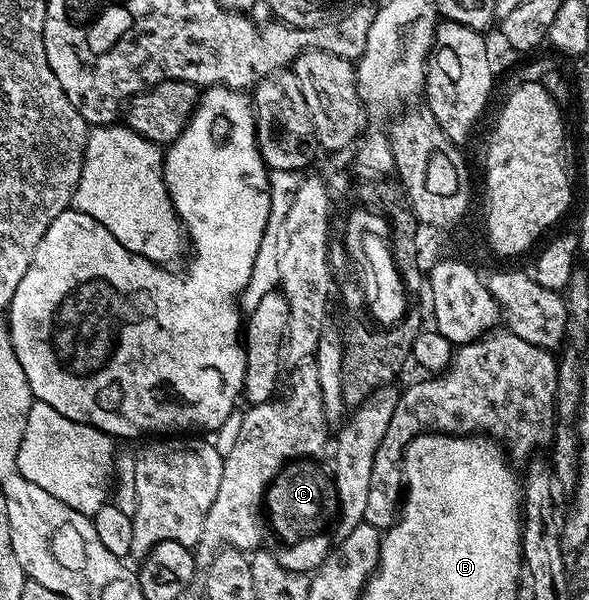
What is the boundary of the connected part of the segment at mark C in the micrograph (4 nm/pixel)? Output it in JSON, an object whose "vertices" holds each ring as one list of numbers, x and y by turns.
{"vertices":[[293,460,278,471,276,477,266,488,264,513,271,532,279,538,278,541,294,544,304,537,319,534,323,530,324,517,328,513,328,497,330,498,330,481,323,471,311,460]]}

